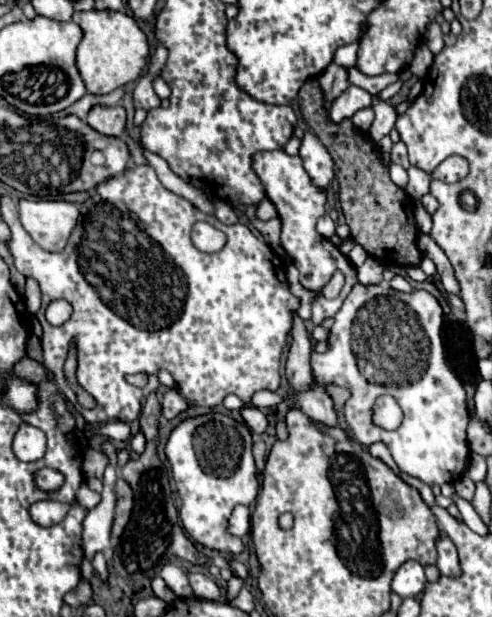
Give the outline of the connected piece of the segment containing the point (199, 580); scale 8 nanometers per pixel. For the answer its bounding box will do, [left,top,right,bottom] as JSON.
[188,572,220,600]

